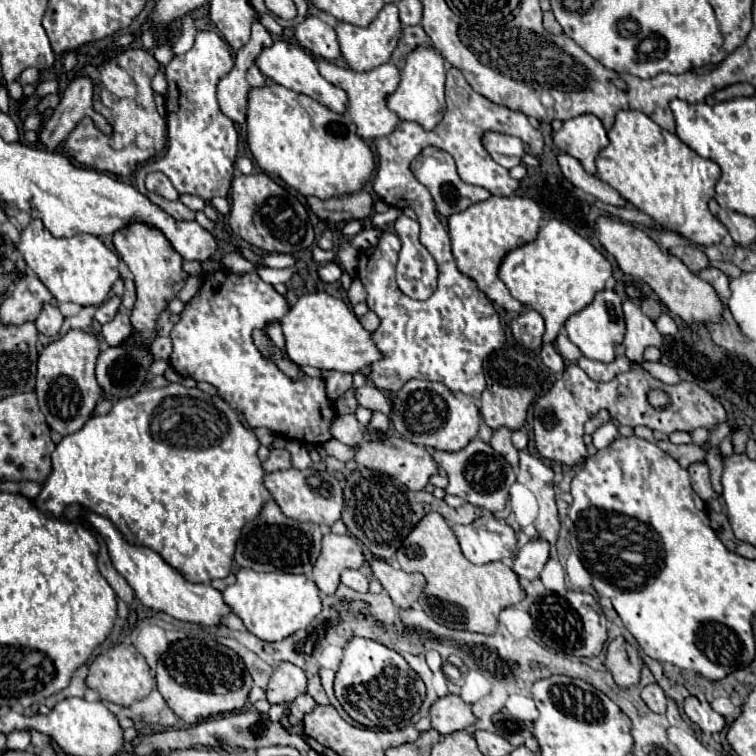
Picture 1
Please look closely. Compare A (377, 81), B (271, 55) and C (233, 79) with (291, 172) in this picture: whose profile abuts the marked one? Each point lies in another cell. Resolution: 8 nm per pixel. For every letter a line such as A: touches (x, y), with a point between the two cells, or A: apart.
A: touches (356, 127)
B: touches (307, 95)
C: touches (247, 99)

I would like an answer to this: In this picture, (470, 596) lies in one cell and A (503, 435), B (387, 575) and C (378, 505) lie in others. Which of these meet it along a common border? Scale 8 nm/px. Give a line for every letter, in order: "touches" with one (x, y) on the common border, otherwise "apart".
A: apart
B: touches (414, 572)
C: touches (417, 523)

